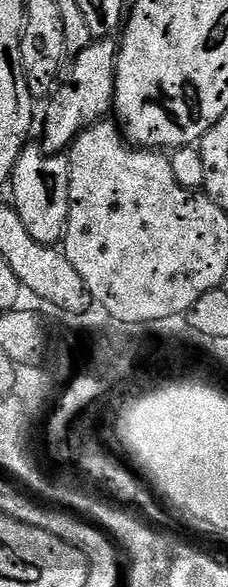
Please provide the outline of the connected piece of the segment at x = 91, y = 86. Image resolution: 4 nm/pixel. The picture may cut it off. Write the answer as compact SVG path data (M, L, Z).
M112 39L88 45L86 51L75 54L73 61L76 62L73 63L72 70L70 65L62 84L51 94L47 102L49 105L44 113L44 141L42 140L45 153L63 154L85 129L91 128L97 121L107 118L113 112L117 54L117 42L112 42Z

